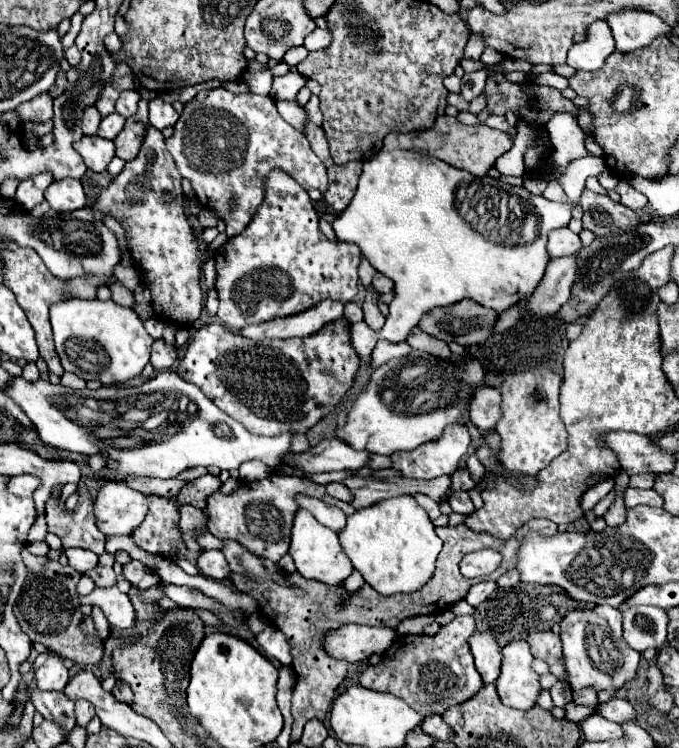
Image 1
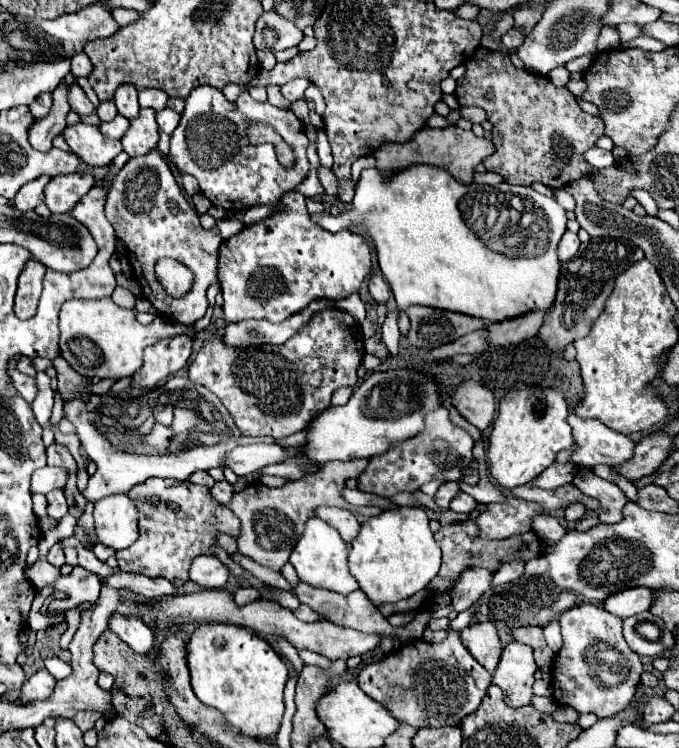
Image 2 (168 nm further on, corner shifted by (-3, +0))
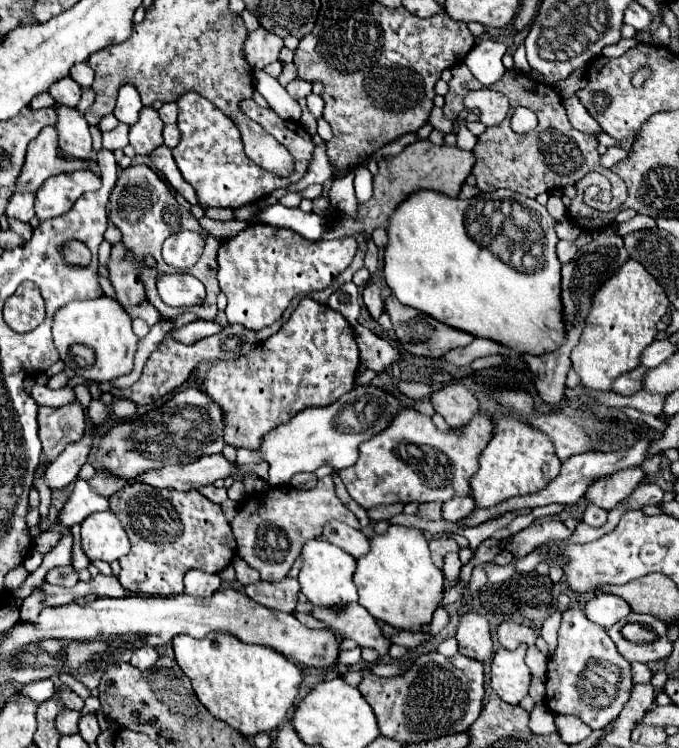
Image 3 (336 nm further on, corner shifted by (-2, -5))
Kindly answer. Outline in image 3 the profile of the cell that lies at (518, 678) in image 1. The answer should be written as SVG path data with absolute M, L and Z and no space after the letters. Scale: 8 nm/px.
M525 644L513 652L499 648L491 662L491 688L511 706L517 706L529 694L531 670L525 664L525 652Z

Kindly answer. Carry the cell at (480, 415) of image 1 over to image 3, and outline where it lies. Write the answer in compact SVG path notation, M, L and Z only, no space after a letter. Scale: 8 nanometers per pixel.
M463 382L447 384L445 388L433 392L431 404L453 430L465 428L473 420L473 416L481 412L479 400Z

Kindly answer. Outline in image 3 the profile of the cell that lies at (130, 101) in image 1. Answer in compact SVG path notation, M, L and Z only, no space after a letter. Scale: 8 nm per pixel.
M125 84L121 90L119 90L119 96L117 96L117 106L115 106L115 118L119 122L125 122L125 124L135 124L137 122L137 116L139 116L139 110L143 108L141 104L141 98L137 94L137 90L131 86L131 84Z

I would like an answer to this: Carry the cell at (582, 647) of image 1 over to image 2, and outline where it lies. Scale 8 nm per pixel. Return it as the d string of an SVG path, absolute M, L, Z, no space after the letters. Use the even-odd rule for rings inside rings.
M584 603L560 613L558 623L562 627L564 641L552 665L552 697L558 701L558 705L572 707L578 713L594 713L598 719L612 717L626 709L640 683L642 663L640 655L634 653L622 637L622 619L606 613L602 605ZM596 683L610 685L612 695L604 713L602 709L596 709L596 705L600 705Z

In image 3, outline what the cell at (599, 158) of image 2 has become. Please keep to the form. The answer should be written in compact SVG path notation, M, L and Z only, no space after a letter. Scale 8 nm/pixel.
M619 146L609 147L608 151L601 155L599 158L599 162L601 162L601 166L605 168L611 168L617 162L623 160L627 156L627 151L623 150Z

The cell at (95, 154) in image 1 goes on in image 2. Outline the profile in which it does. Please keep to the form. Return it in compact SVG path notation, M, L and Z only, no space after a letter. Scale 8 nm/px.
M76 123L64 129L64 139L70 149L92 167L106 167L112 159L123 151L122 143L118 139L106 139L98 127Z

